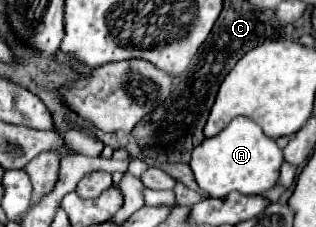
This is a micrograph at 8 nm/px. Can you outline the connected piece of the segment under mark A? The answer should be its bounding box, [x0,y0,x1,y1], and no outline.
[190,117,282,197]

